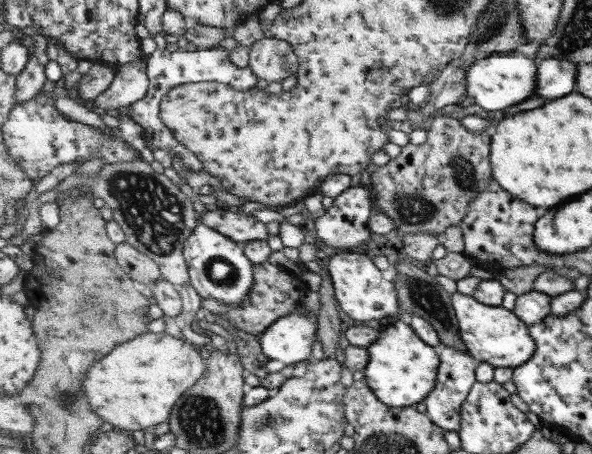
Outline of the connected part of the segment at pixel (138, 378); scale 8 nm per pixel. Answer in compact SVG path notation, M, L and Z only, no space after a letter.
M149 332L116 346L81 382L87 400L105 422L139 434L167 422L177 401L208 373L205 354L183 337Z

